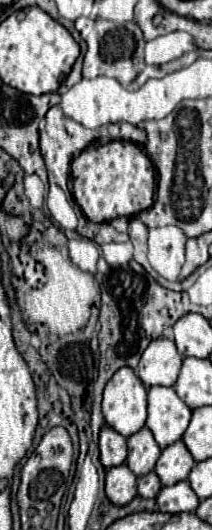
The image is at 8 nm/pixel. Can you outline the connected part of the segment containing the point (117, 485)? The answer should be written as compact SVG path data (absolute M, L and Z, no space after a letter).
M115 466L107 470L105 494L113 506L125 506L137 496L137 476L125 466Z

